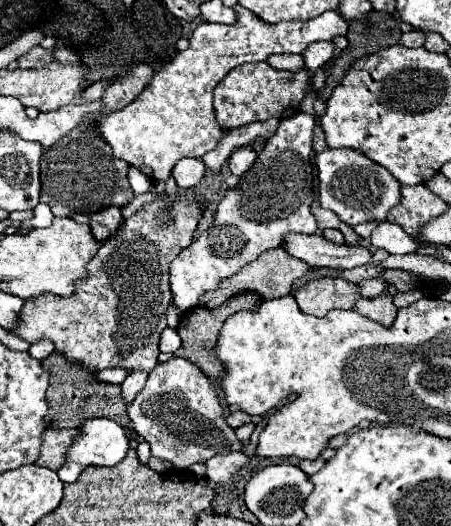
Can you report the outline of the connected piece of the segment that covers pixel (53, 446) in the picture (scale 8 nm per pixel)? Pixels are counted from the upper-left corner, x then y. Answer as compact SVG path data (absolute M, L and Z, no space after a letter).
M46 428L42 434L42 446L40 446L40 456L36 460L38 466L46 466L50 470L58 470L62 466L62 452L66 450L66 444L74 440L78 430L54 430Z

